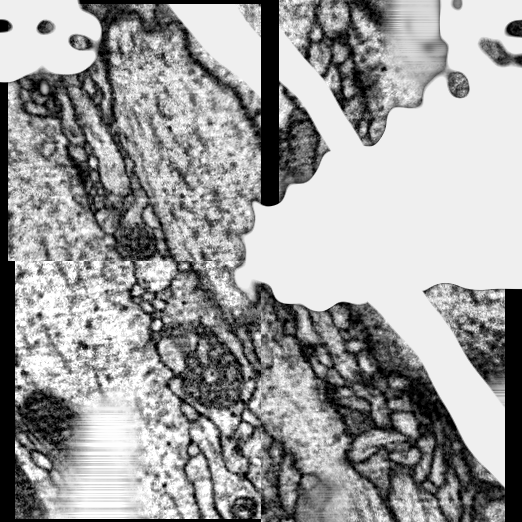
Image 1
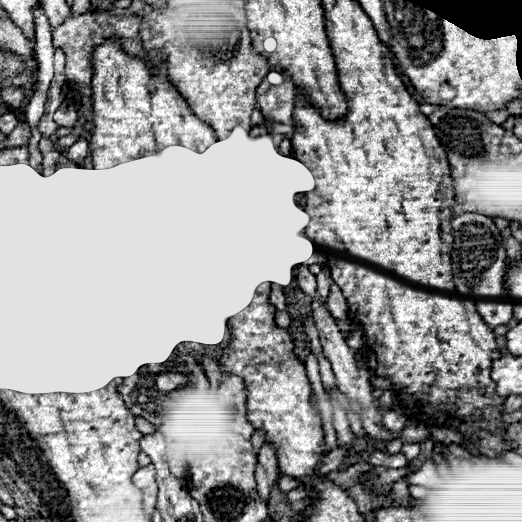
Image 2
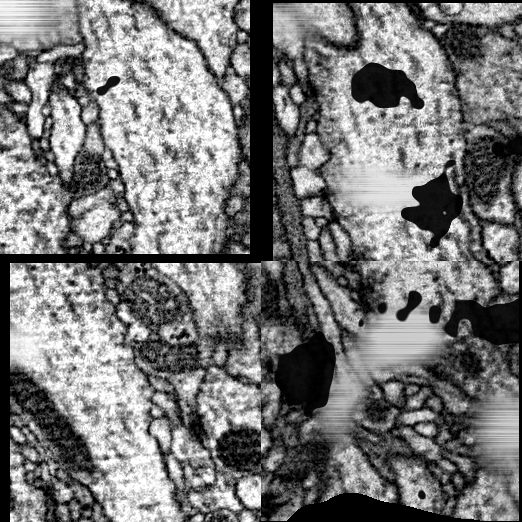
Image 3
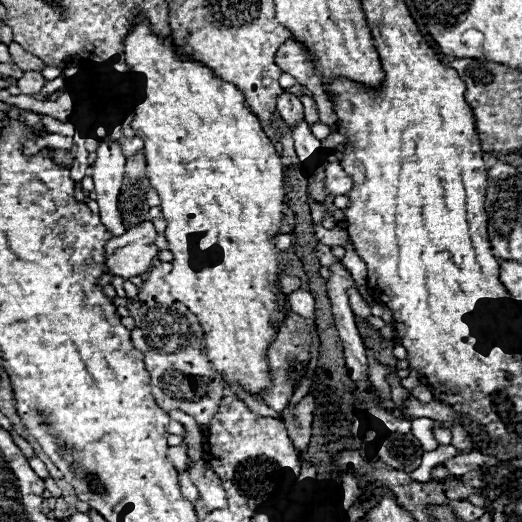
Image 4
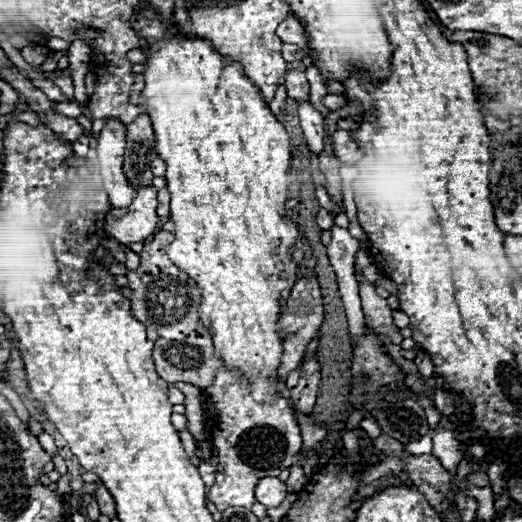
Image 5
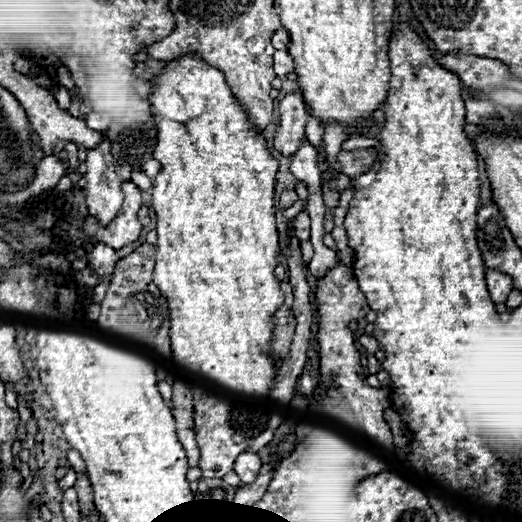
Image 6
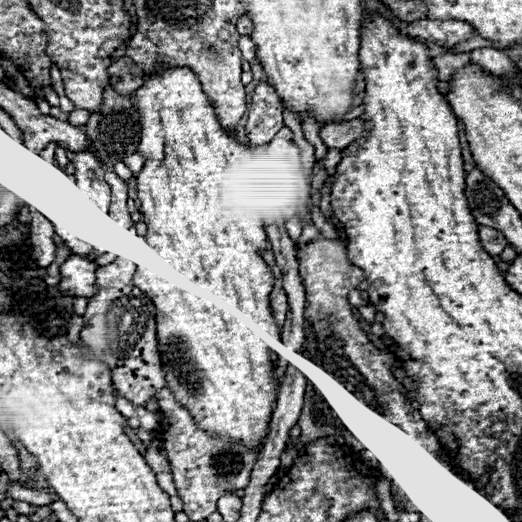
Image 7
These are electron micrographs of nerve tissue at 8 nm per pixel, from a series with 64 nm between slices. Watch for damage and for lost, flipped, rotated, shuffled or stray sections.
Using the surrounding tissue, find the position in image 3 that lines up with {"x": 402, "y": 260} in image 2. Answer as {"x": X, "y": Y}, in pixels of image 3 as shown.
{"x": 415, "y": 173}

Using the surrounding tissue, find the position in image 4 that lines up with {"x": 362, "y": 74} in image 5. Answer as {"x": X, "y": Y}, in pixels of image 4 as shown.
{"x": 358, "y": 104}

